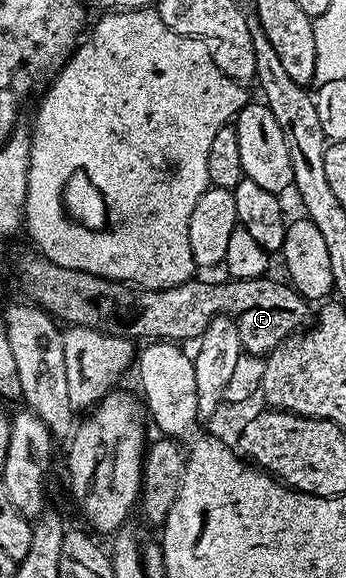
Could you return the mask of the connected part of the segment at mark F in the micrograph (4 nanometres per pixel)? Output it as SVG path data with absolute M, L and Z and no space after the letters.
M34 251L24 254L18 261L18 281L22 284L23 291L30 296L27 298L32 299L33 304L39 305L59 322L67 321L65 323L67 326L96 329L111 337L129 337L131 339L146 337L142 339L165 339L175 343L186 343L189 337L191 339L201 337L202 332L208 327L208 323L212 323L212 319L225 315L237 320L240 343L243 350L250 355L269 355L286 338L295 336L307 324L308 318L311 316L311 306L306 298L301 297L294 286L285 280L282 280L283 282L273 281L272 277L267 275L243 281L225 279L226 281L220 282L219 285L214 281L191 279L171 289L144 289L125 281L97 277L72 267L60 267Z

